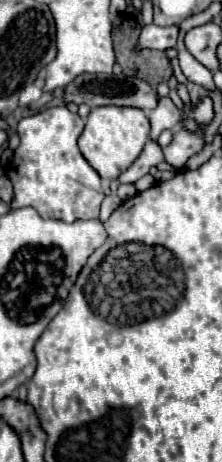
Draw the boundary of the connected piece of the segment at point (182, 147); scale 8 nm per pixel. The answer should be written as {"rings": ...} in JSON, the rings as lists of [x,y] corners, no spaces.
{"rings":[[[178,126],[174,130],[174,140],[172,144],[168,144],[164,148],[164,154],[166,154],[166,162],[176,168],[176,170],[182,170],[186,166],[186,160],[194,154],[198,154],[204,146],[204,138],[202,134],[190,134],[186,132],[182,126]]]}

